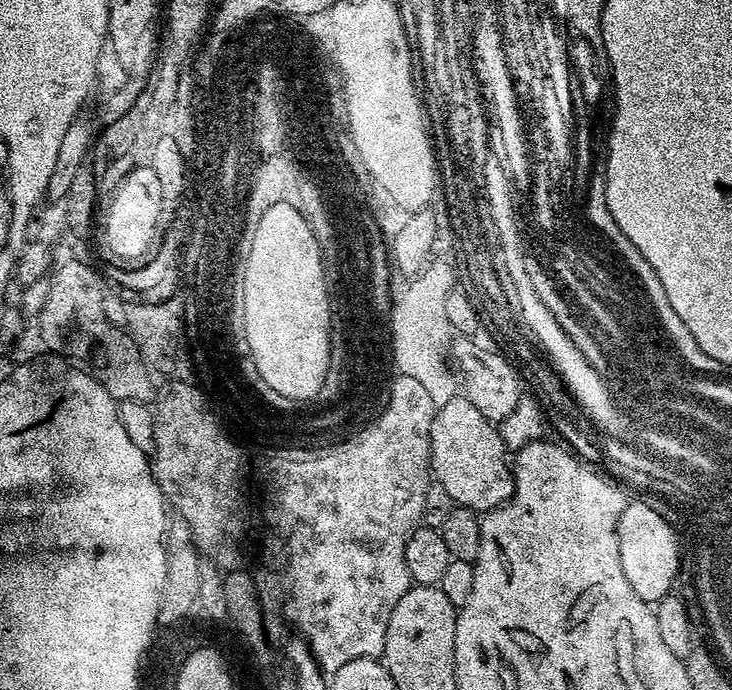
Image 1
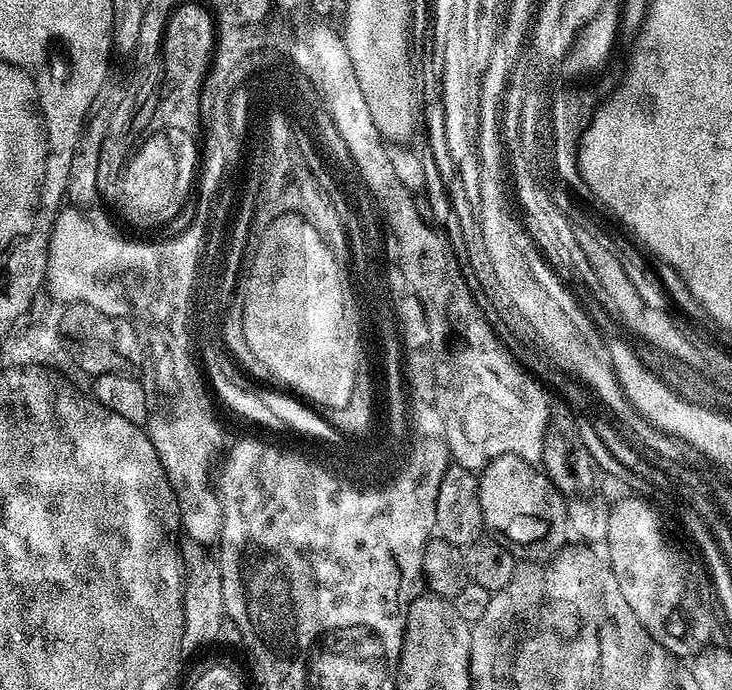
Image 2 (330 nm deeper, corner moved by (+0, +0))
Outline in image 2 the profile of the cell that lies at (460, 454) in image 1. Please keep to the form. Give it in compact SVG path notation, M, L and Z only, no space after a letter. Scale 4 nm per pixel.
M517 456L489 460L478 476L484 522L510 545L524 562L547 562L569 543L568 504L551 479L544 479Z

